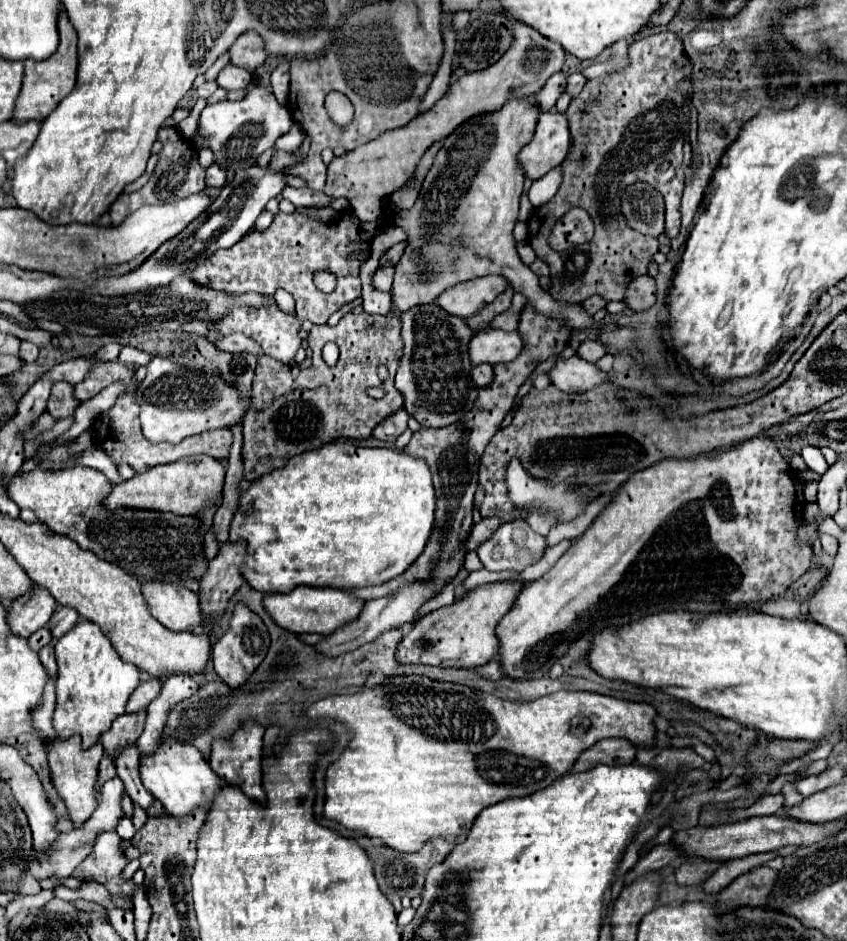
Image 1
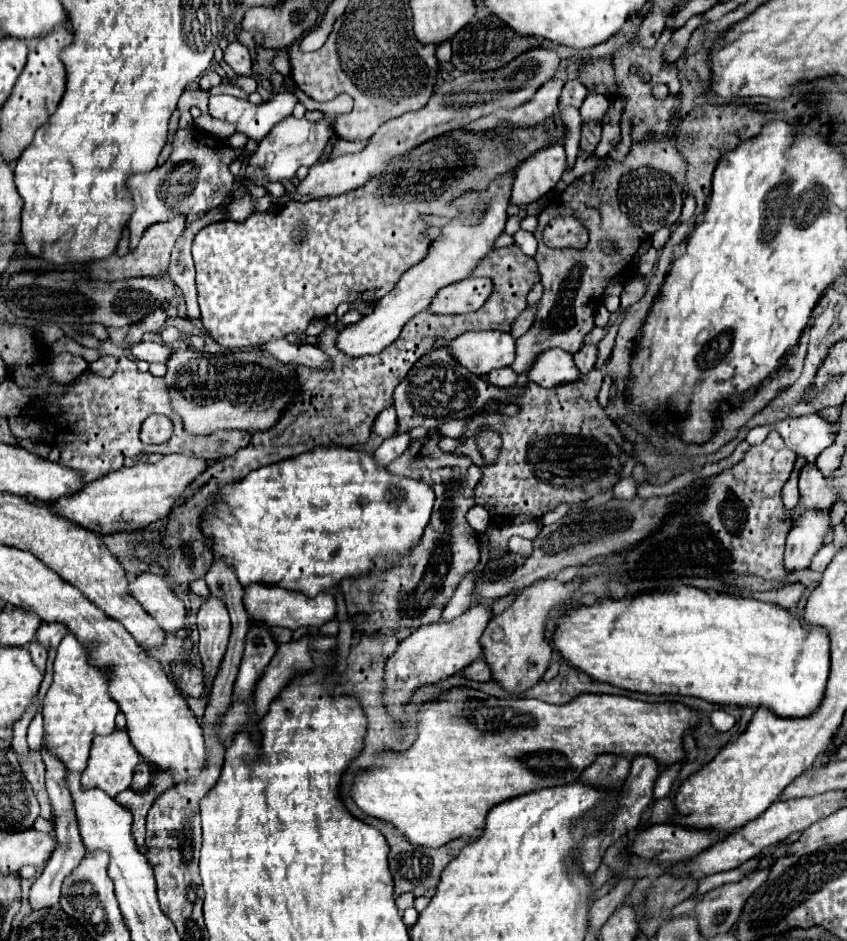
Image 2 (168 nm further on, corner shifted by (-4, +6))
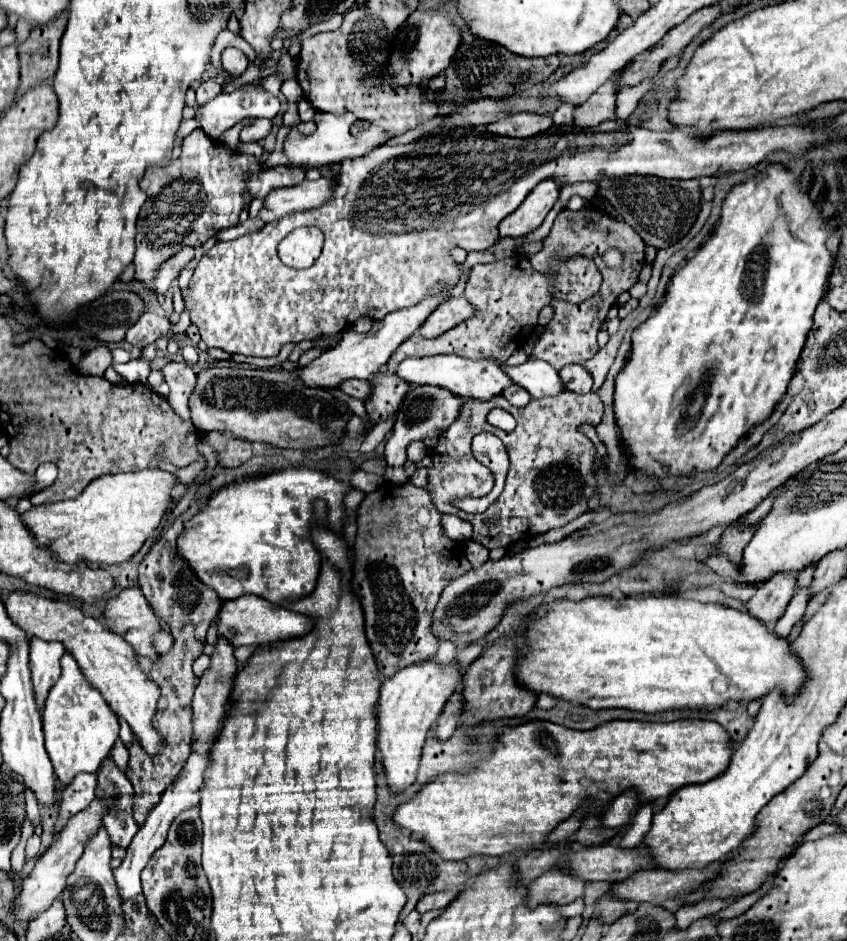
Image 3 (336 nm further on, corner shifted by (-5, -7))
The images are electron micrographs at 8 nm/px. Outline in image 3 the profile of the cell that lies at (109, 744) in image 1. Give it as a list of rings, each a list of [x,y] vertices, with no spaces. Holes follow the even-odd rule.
[[[96,798],[96,800],[92,800],[86,810],[78,812],[76,816],[72,816],[68,820],[68,824],[56,836],[56,842],[52,844],[52,848],[40,860],[36,860],[34,870],[22,880],[20,892],[16,894],[14,908],[12,908],[14,920],[32,922],[38,914],[42,914],[44,910],[48,910],[56,898],[60,898],[62,890],[66,888],[66,878],[74,872],[74,866],[80,860],[86,842],[96,834],[98,826],[102,824],[102,818],[106,814],[106,804],[110,804],[110,798],[104,798],[104,800],[98,800]]]

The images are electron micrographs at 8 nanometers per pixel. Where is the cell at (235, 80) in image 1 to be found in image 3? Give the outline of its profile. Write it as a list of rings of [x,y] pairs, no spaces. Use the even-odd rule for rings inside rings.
[[[224,48],[224,52],[222,52],[222,66],[224,66],[224,70],[230,76],[236,76],[238,78],[248,68],[248,58],[238,48]]]

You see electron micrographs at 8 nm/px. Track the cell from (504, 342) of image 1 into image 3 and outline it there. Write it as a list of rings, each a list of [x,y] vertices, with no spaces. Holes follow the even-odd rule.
[[[454,354],[430,356],[430,358],[406,358],[396,368],[396,376],[406,380],[408,384],[440,386],[460,398],[474,398],[474,400],[482,400],[482,402],[500,396],[512,384],[496,360],[466,360],[466,358],[454,356]]]

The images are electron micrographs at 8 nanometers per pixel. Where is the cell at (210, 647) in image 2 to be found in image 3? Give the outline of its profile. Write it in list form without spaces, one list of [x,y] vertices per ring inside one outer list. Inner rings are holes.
[[[218,638],[216,644],[216,652],[212,654],[212,664],[210,670],[200,678],[200,684],[196,688],[194,700],[192,700],[192,712],[194,712],[194,730],[192,730],[192,752],[204,756],[210,746],[216,742],[214,738],[218,738],[218,728],[220,728],[220,720],[226,714],[226,702],[230,698],[230,690],[232,690],[232,680],[236,674],[236,658],[234,658],[234,648],[230,646],[228,640]]]

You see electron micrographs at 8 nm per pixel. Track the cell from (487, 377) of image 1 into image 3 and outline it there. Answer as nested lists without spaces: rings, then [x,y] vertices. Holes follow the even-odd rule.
[[[512,384],[510,388],[506,388],[506,392],[502,394],[510,404],[514,404],[514,406],[526,406],[530,400],[532,400],[532,396],[522,388],[522,386],[516,386],[516,384]]]

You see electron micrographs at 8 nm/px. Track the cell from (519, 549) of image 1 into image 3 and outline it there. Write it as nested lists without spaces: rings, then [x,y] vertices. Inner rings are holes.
[[[440,642],[438,654],[436,654],[436,662],[440,666],[448,666],[448,664],[452,664],[454,658],[456,658],[456,646],[450,644],[450,642]]]

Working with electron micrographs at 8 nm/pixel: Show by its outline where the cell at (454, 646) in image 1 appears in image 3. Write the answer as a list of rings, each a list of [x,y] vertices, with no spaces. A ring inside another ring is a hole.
[[[424,660],[400,670],[396,676],[388,678],[382,684],[378,700],[376,746],[378,746],[378,758],[386,772],[386,784],[392,794],[400,794],[416,782],[426,734],[434,726],[446,700],[452,696],[460,680],[462,672],[456,666],[456,662],[452,662],[446,668],[440,668],[434,660]]]

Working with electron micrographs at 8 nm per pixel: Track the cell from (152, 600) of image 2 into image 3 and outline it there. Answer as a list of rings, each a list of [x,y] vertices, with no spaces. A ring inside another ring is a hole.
[[[126,588],[116,598],[110,598],[104,606],[102,620],[106,622],[106,628],[122,636],[138,656],[148,656],[148,658],[158,656],[152,646],[152,636],[158,630],[158,616],[154,616],[154,610],[150,608],[150,604],[146,604],[146,598],[142,596],[140,588]]]

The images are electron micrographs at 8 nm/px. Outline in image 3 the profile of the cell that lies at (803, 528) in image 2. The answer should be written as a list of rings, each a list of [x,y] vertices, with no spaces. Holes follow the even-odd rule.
[[[778,574],[766,584],[758,586],[756,594],[744,604],[744,608],[750,616],[768,624],[786,610],[794,590],[796,590],[796,574],[792,578],[786,574]]]

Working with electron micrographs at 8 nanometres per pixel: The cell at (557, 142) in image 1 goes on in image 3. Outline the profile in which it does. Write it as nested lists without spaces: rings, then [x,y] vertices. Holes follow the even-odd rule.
[[[544,180],[544,184],[538,184],[522,206],[500,222],[498,238],[520,238],[534,232],[552,210],[558,192],[560,188],[554,184],[554,180]]]

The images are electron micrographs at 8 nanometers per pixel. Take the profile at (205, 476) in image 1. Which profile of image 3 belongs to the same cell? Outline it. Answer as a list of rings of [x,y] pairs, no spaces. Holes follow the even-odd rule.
[[[136,470],[106,474],[92,480],[80,496],[32,506],[22,522],[38,544],[50,548],[54,558],[66,564],[122,564],[130,560],[158,528],[170,500],[176,476],[162,470]]]

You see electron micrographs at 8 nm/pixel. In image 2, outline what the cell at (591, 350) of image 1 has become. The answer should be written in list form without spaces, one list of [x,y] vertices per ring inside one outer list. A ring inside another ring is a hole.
[[[583,345],[575,353],[575,363],[581,373],[589,373],[595,367],[595,361],[597,361],[597,347],[595,345]]]

